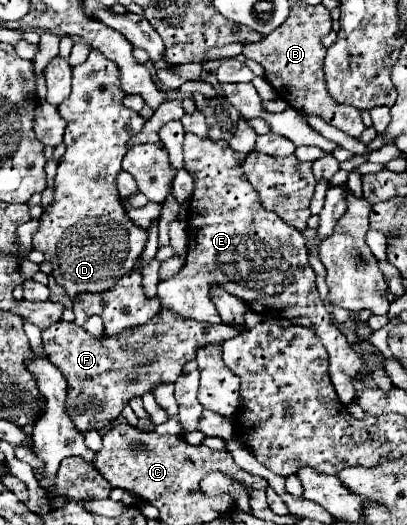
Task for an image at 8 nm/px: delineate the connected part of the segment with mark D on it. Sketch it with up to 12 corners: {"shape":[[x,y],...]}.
{"shape":[[98,50],[72,70],[54,200],[32,236],[74,300],[148,232],[118,196],[144,118]]}

